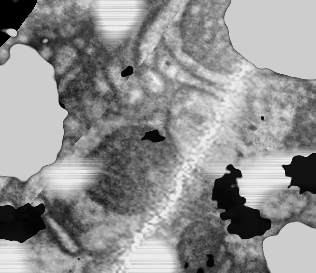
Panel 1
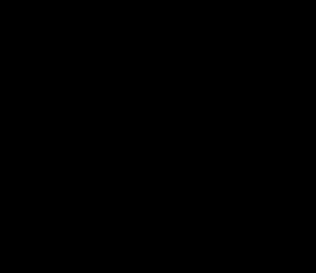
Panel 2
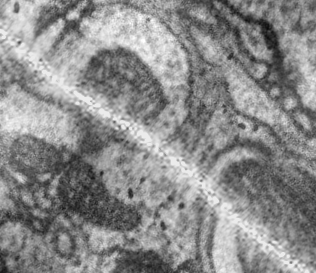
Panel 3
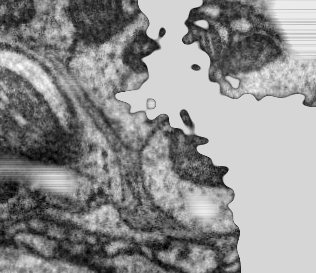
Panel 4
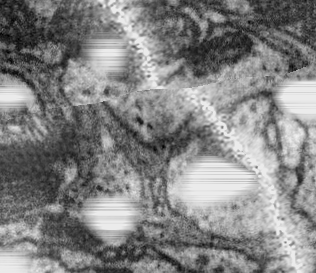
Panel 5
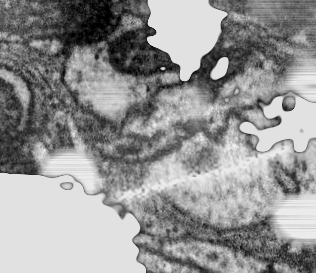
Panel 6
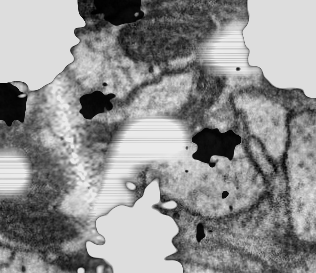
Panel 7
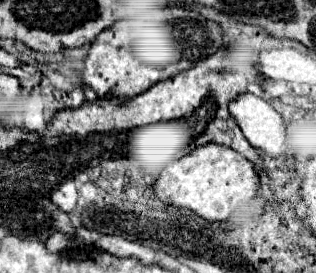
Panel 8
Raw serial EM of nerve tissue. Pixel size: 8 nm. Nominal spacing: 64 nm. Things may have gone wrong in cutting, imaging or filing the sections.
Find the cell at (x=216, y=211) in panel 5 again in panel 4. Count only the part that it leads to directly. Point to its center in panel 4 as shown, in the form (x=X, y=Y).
(x=207, y=171)

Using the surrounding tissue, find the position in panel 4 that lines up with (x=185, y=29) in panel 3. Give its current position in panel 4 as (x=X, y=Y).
(x=191, y=239)

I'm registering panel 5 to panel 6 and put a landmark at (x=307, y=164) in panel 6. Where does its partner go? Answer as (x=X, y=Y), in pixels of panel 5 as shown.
(x=307, y=157)

